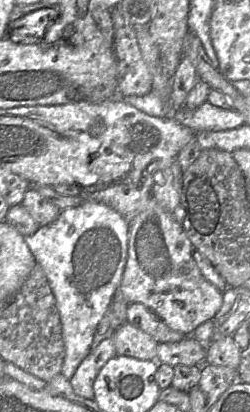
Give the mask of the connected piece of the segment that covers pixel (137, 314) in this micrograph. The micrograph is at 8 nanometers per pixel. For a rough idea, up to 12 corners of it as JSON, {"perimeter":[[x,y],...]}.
{"perimeter":[[138,302],[129,304],[126,322],[158,343],[187,337],[170,329]]}

